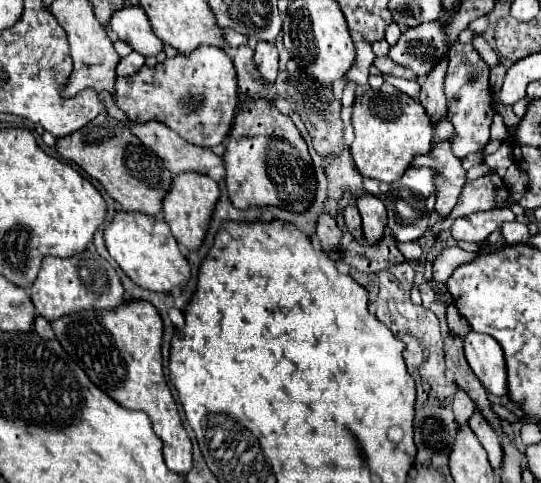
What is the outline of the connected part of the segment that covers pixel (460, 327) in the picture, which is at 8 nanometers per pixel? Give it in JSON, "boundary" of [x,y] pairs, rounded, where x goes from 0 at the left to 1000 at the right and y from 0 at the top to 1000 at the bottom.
{"boundary":[[[837,627],[826,636],[826,665],[830,665],[830,685],[834,685],[834,694],[841,694],[841,698],[848,698],[848,702],[860,702],[860,689],[871,685],[871,681],[867,681],[867,669],[845,648],[845,640],[841,640]]]}

